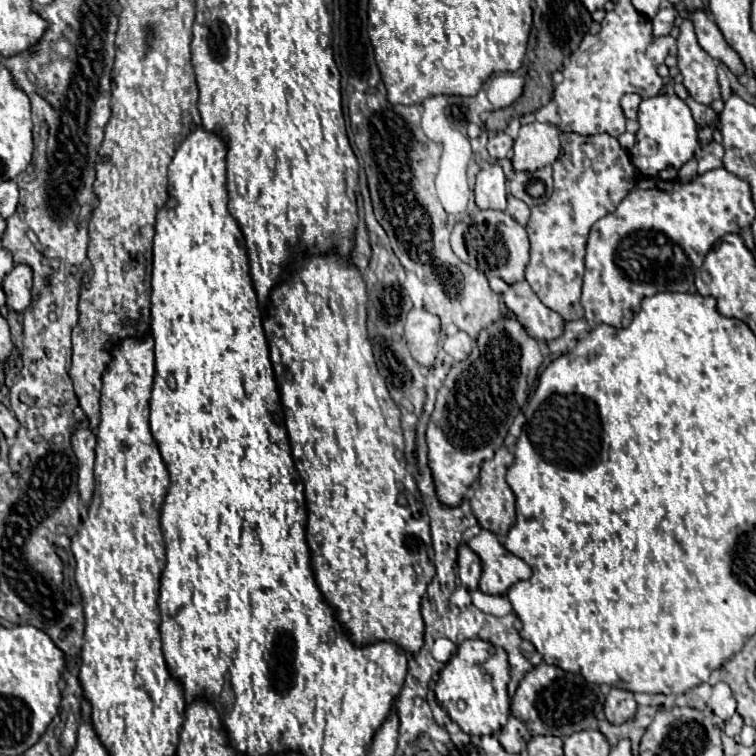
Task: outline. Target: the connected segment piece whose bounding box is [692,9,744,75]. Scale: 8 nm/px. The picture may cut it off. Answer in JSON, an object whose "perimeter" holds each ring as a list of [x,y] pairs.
{"perimeter":[[[698,9],[698,11],[692,13],[692,23],[694,23],[696,35],[698,35],[698,43],[702,45],[702,49],[710,57],[724,61],[734,75],[740,75],[744,71],[744,65],[742,65],[738,53],[728,47],[726,39],[722,37],[720,29],[716,27],[716,23],[710,21],[708,15],[702,9]]]}

